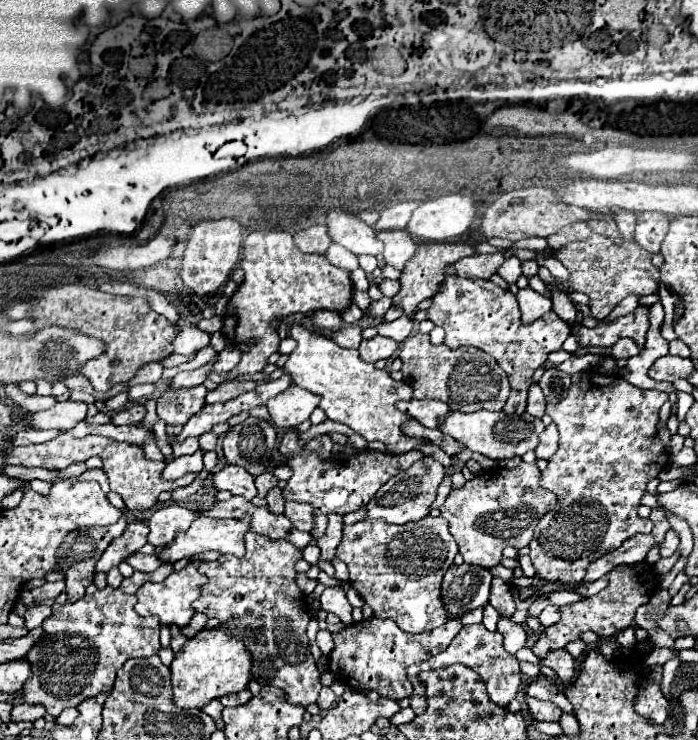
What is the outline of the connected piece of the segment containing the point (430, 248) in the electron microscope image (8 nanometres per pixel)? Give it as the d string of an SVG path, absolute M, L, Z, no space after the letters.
M456 241L456 243L420 243L420 249L416 253L416 257L412 257L402 275L400 275L400 291L398 295L394 295L394 307L400 307L406 315L414 317L416 311L418 311L418 305L432 297L436 291L438 291L438 285L444 281L444 265L448 263L456 263L458 259L466 257L466 255L474 255L472 251L472 245L470 243L464 243L464 241Z

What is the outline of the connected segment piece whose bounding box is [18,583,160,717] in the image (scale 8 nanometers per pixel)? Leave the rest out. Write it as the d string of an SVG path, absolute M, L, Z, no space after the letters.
M92 583L88 585L86 595L80 601L66 603L58 611L54 611L52 617L42 623L44 635L26 655L26 661L30 661L34 675L30 681L26 681L26 695L18 703L42 703L52 717L58 717L66 707L78 707L82 701L96 697L98 693L108 693L114 685L116 671L124 665L126 659L148 657L150 653L156 655L160 649L160 619L156 615L140 617L134 611L134 603L136 595L126 595L114 587L98 589Z

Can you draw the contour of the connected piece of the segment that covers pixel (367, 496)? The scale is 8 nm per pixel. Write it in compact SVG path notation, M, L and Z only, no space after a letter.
M288 429L282 435L278 451L288 457L288 467L294 471L284 487L284 499L286 501L288 499L308 501L314 507L314 529L312 529L314 539L320 539L322 533L326 531L330 513L346 515L346 513L362 509L390 477L400 473L402 467L410 467L416 457L418 459L422 457L422 453L418 453L418 451L408 451L404 455L390 457L390 455L374 451L374 449L362 449L362 451L356 451L356 455L352 455L350 459L336 457L336 459L326 461L326 459L318 457L318 453L310 453L304 449L296 429Z

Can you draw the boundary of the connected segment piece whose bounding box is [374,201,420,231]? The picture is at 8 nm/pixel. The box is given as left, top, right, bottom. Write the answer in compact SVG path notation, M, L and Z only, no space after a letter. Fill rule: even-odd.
M404 201L404 203L398 203L390 209L384 209L380 213L380 219L374 223L374 229L376 231L388 231L388 229L404 229L406 227L406 221L410 219L410 213L416 209L420 201ZM392 225L402 225L402 227L392 227Z

